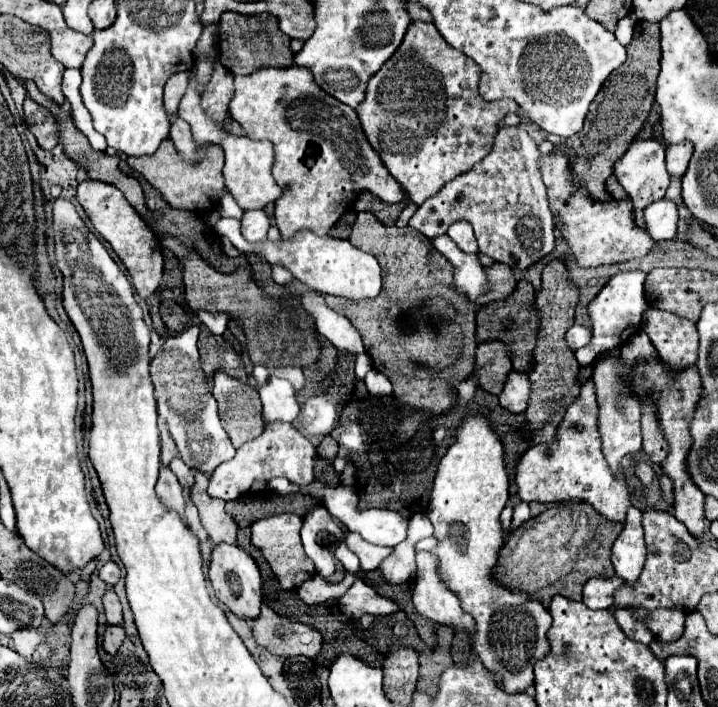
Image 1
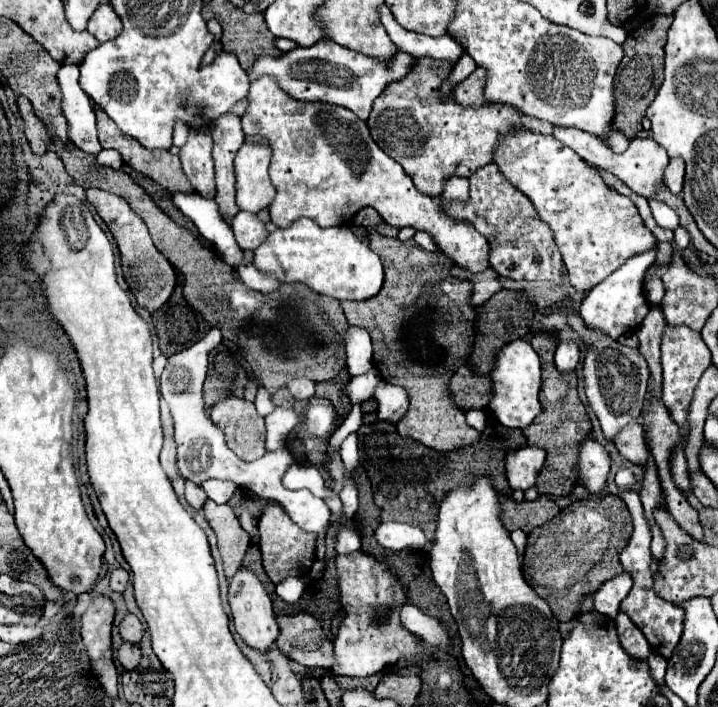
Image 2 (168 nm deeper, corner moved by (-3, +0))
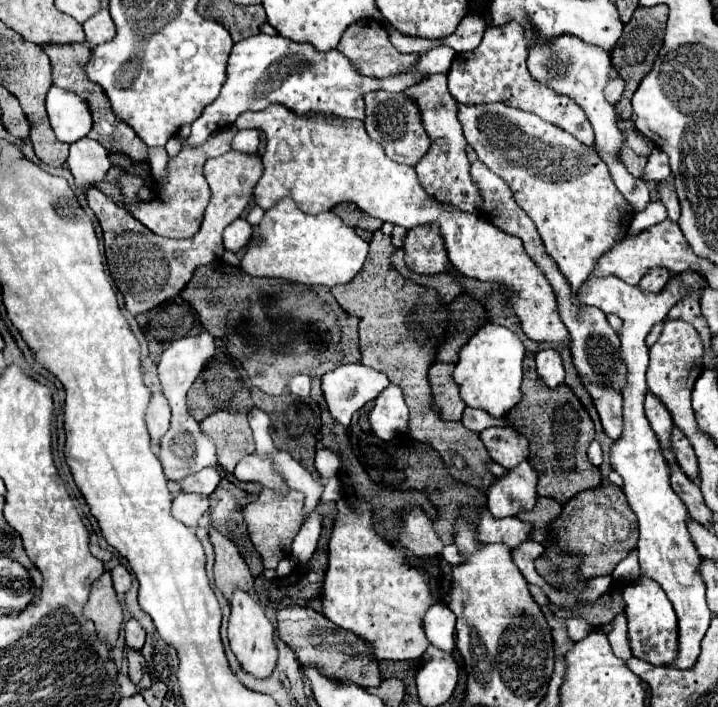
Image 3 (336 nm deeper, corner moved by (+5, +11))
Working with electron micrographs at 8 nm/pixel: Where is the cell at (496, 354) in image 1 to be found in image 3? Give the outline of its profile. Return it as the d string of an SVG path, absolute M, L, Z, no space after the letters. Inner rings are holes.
M437 362L429 370L435 404L439 406L439 412L443 414L445 420L461 420L461 414L465 408L465 402L459 396L459 388L453 380L453 368L455 368L455 364Z

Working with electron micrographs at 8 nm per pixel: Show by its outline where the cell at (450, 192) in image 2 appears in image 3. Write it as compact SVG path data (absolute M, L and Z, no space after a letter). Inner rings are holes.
M439 74L427 76L427 80L421 80L419 84L407 88L405 92L411 98L415 98L415 102L421 110L423 126L431 138L429 152L415 166L421 186L425 188L425 192L435 196L443 204L451 204L459 210L473 212L473 214L479 212L481 210L481 196L479 196L479 188L475 186L475 182L469 176L469 160L465 156L467 142L463 136L461 122L457 118L457 112L459 112L457 102L451 98L451 94L447 90L447 78L439 76Z

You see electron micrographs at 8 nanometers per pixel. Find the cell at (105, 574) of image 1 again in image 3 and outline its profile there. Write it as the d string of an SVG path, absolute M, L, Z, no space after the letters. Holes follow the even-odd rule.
M117 564L115 568L111 568L111 580L113 580L113 586L115 586L115 592L121 596L123 592L127 592L131 588L131 574L125 566Z

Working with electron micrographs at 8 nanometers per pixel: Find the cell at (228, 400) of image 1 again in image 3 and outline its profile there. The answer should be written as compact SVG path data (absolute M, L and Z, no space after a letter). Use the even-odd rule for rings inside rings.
M215 410L205 420L201 420L201 428L215 440L219 464L227 472L233 472L235 464L245 454L255 452L253 432L247 418L249 414L245 412Z

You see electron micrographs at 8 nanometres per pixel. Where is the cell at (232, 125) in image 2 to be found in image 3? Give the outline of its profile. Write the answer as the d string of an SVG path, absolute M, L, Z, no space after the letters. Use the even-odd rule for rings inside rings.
M229 150L223 156L211 158L205 162L205 178L211 188L211 202L205 210L203 228L187 240L171 240L155 236L151 230L147 230L139 220L135 220L127 210L119 208L111 198L107 198L99 188L91 186L87 190L87 202L91 210L97 214L99 224L103 228L105 238L105 252L107 252L107 264L109 272L119 288L119 292L125 296L127 310L131 314L141 314L163 300L179 294L183 286L191 280L193 270L201 264L213 262L219 254L225 252L221 236L227 224L231 224L235 218L241 216L243 208L247 206L253 186L261 178L261 158L249 156L243 152Z

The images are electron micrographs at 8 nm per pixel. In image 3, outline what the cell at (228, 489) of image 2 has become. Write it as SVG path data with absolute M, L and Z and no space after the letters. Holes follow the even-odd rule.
M205 468L205 470L197 472L197 474L191 474L191 476L183 478L183 480L179 480L179 484L181 484L181 488L185 492L197 492L197 494L209 496L217 488L219 480L221 480L221 476L219 476L219 472L215 468Z

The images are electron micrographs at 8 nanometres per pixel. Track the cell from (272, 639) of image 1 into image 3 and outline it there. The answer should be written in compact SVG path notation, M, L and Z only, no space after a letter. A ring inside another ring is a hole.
M301 606L281 608L277 612L277 630L279 638L297 654L299 664L313 664L333 680L363 688L377 686L381 682L379 666L375 656L371 656L371 648L367 648L365 642L357 638L353 632L335 626L331 620L327 620L313 608L301 608Z

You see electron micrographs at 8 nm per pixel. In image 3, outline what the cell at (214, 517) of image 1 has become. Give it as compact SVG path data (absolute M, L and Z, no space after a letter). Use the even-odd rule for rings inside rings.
M215 526L209 528L209 538L215 548L215 584L225 594L225 598L229 600L235 588L251 590L251 572L237 544L223 536Z

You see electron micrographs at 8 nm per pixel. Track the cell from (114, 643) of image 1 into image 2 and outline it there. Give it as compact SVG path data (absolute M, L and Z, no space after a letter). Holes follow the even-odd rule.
M123 643L121 649L117 651L117 657L119 657L121 665L127 671L137 671L139 663L141 663L141 649L139 647L131 647L129 643Z

